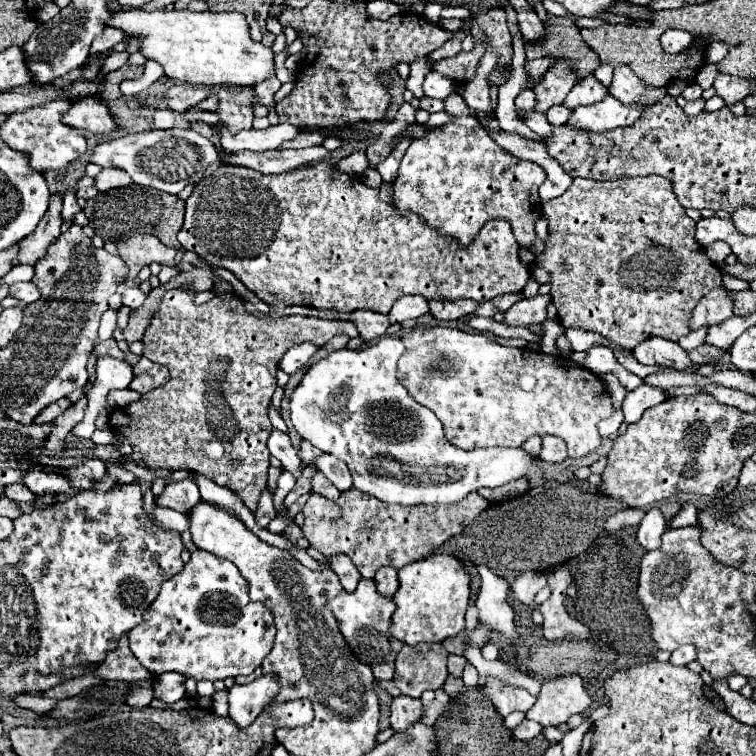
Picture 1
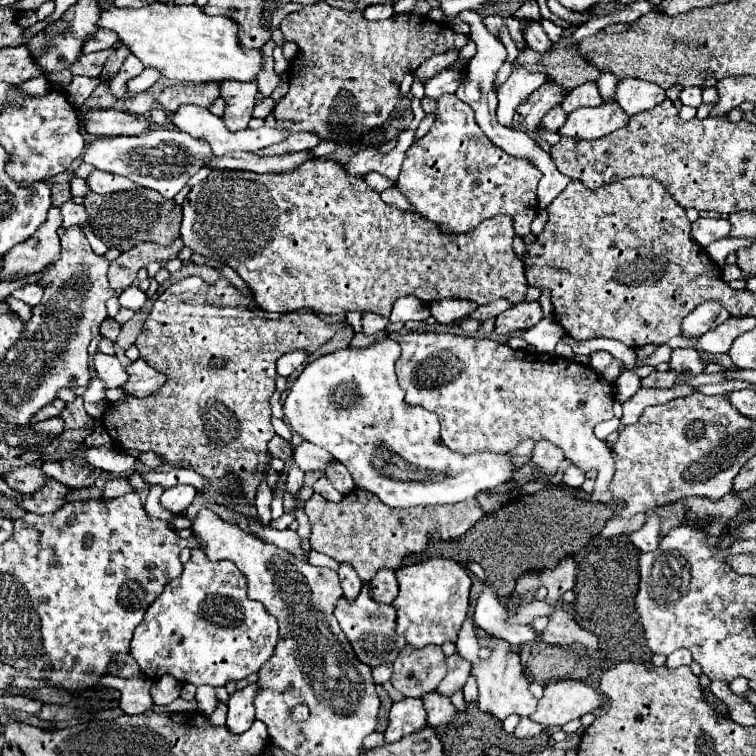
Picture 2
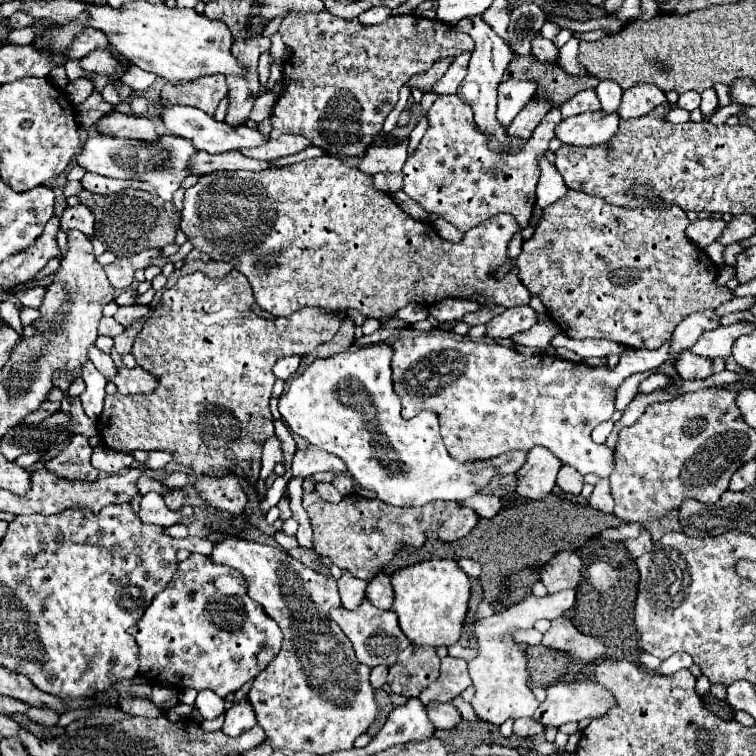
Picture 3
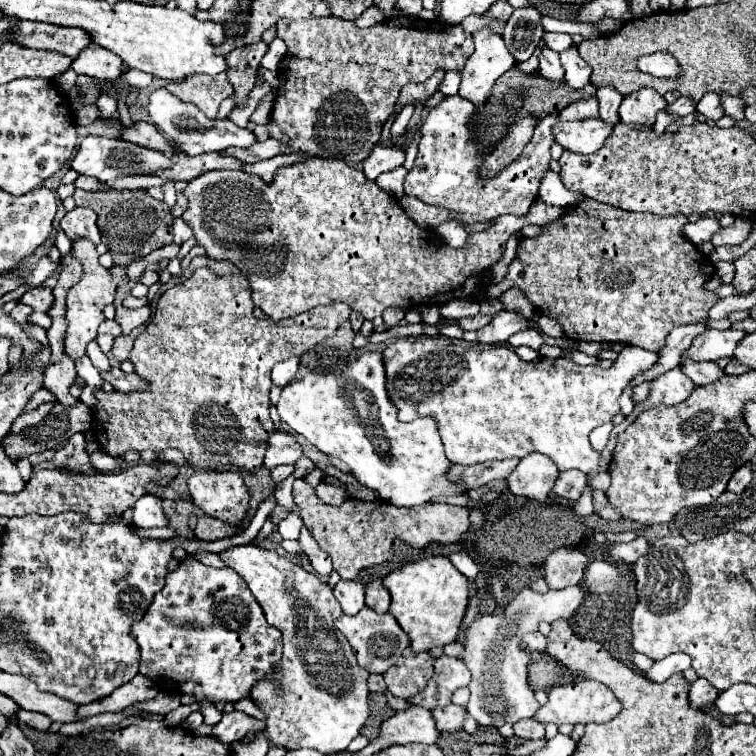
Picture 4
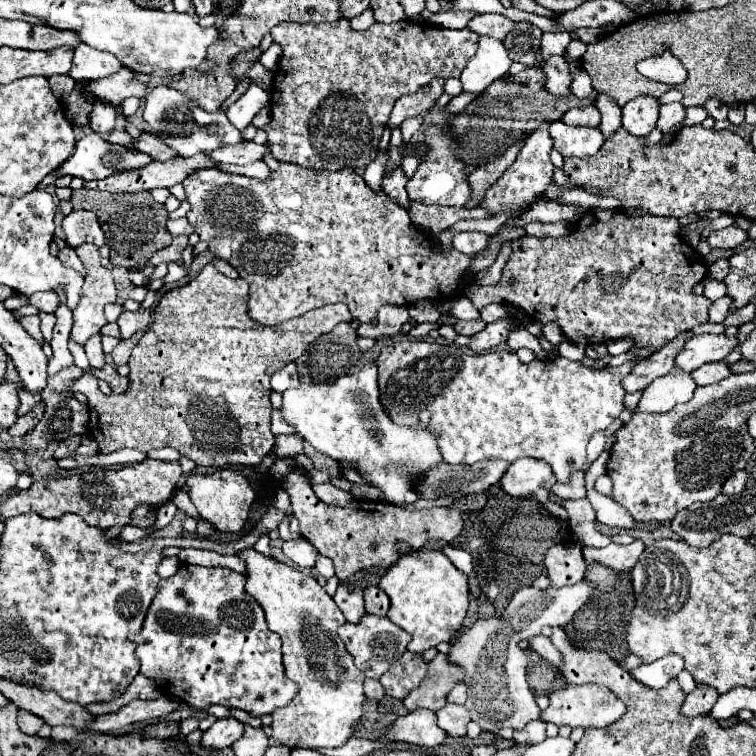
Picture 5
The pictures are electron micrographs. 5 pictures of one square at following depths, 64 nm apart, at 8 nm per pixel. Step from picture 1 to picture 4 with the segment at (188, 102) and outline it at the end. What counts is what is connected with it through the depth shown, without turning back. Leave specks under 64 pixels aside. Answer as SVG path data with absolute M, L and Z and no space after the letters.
M222 74L216 76L190 76L188 80L170 82L168 92L172 92L182 102L192 102L198 106L208 118L214 118L218 114L218 106L224 98L232 96L232 84L222 78Z

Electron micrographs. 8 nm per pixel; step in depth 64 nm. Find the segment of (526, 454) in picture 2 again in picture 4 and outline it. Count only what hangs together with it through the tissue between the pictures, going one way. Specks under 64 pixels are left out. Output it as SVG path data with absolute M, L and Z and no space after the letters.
M506 458L506 460L494 460L494 462L482 462L474 466L452 466L452 472L460 472L464 476L464 484L468 484L468 490L484 486L492 480L508 478L520 458Z

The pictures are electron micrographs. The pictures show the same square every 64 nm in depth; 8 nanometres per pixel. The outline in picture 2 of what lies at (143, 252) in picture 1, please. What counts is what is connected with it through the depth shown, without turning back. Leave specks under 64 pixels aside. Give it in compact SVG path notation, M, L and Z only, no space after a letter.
M176 240L172 246L160 246L156 242L138 242L130 250L122 252L110 266L110 284L114 290L126 290L136 280L140 268L148 266L150 262L166 264L168 260L176 258L184 244Z

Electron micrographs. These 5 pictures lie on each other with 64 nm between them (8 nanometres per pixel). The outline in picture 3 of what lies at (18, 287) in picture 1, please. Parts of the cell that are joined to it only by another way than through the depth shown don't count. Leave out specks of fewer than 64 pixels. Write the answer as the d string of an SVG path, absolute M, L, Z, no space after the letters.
M36 286L36 288L28 288L28 290L22 290L22 292L16 292L14 296L24 304L24 306L30 306L30 308L40 308L42 304L42 298L44 298L44 288L42 286Z

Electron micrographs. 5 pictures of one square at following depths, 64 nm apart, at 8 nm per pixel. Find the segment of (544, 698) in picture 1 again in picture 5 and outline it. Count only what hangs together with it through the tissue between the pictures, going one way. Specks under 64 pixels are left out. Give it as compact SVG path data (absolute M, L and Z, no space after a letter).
M580 684L580 686L568 686L564 690L556 690L550 694L550 706L540 714L540 720L544 722L554 722L556 726L594 726L594 728L604 728L612 722L616 722L620 716L624 714L624 704L614 696L612 690L608 690L606 686L598 686L598 684Z

